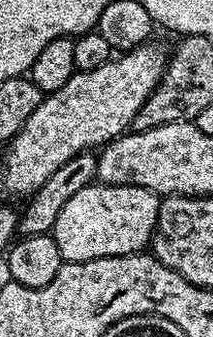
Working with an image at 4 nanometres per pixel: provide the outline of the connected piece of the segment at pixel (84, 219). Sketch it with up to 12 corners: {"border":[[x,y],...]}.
{"border":[[96,181],[49,233],[64,263],[138,255],[160,196]]}

